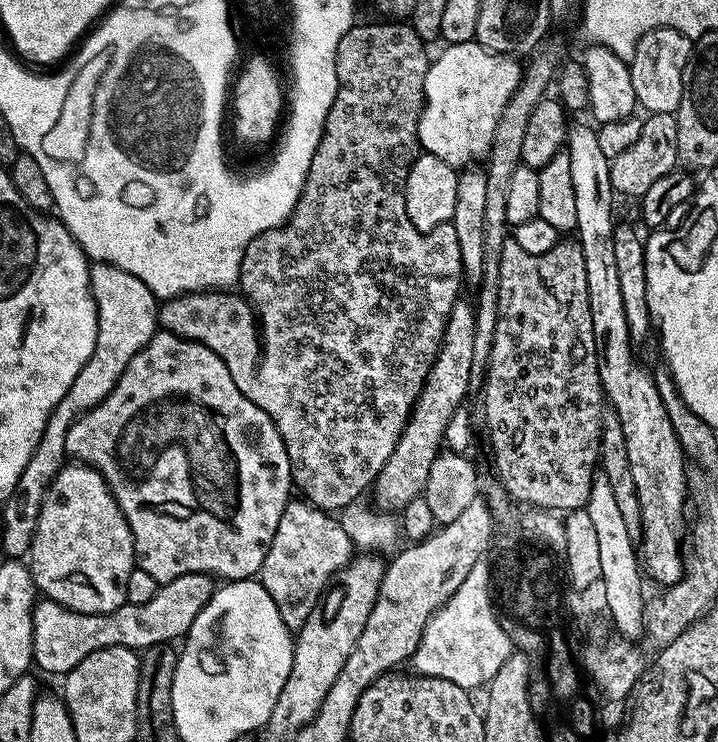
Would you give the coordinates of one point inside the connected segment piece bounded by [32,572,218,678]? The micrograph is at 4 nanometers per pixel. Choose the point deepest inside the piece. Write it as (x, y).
(60, 638)

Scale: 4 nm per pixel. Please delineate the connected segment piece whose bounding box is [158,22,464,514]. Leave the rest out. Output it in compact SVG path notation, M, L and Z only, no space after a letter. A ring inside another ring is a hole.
M353 23L352 28L342 34L342 42L338 42L338 94L334 98L334 106L330 106L318 150L314 150L314 158L310 158L310 170L306 174L306 182L296 209L279 228L271 228L258 234L258 238L251 240L244 251L238 288L248 295L248 300L244 296L235 296L237 293L232 290L209 290L174 296L163 301L158 308L158 324L163 331L173 332L214 350L214 354L218 354L218 358L226 362L226 370L230 370L234 386L238 386L238 390L242 390L242 394L246 394L246 398L254 402L254 406L270 414L290 458L293 485L299 491L300 488L304 491L302 496L305 501L329 514L357 503L363 497L360 495L367 488L369 491L373 487L376 475L382 470L386 458L390 458L412 414L412 406L424 388L428 372L432 369L432 363L440 349L440 340L444 337L444 327L450 318L450 310L461 295L460 284L462 285L464 274L462 250L458 246L458 234L454 234L452 223L443 224L429 232L419 232L406 214L404 183L412 169L412 163L421 151L418 122L424 109L424 79L430 63L430 55L424 49L427 48L426 42L418 38L411 23L380 23L384 24Z

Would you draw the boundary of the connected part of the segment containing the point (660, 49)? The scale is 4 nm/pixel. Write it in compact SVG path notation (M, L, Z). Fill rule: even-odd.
M655 28L642 34L630 61L630 78L634 82L636 103L645 108L645 113L676 113L678 102L682 102L682 74L693 51L693 41L673 28Z

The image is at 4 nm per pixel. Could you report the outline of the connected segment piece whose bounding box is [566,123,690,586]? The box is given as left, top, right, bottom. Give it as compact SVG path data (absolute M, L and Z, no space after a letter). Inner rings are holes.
M573 123L568 129L568 139L566 141L566 151L570 158L570 174L574 181L574 202L576 204L578 213L578 222L574 229L574 236L578 243L582 246L582 259L586 261L586 294L590 294L590 318L594 322L594 346L596 347L596 373L600 376L600 385L604 387L604 394L607 403L614 411L617 412L618 418L621 419L622 431L626 438L626 449L630 458L630 469L633 470L634 485L637 487L638 501L641 502L641 526L643 532L638 539L638 556L642 561L642 568L649 576L652 575L654 579L660 583L660 586L667 586L676 583L681 576L684 575L684 566L686 563L685 557L680 556L680 531L685 531L686 524L680 521L680 507L685 507L686 501L690 496L690 487L688 488L688 476L684 473L684 464L686 465L686 457L682 446L678 442L678 438L674 434L674 426L670 426L670 414L666 414L666 406L662 406L662 398L658 394L658 386L651 371L647 372L642 365L636 361L636 352L634 349L634 342L630 338L630 326L626 326L626 313L622 310L622 289L618 279L618 265L614 255L614 230L616 229L618 220L617 217L612 217L612 199L614 193L612 190L612 183L610 182L610 161L606 158L606 154L602 154L601 146L598 142L598 134L596 128L591 123L576 124Z

